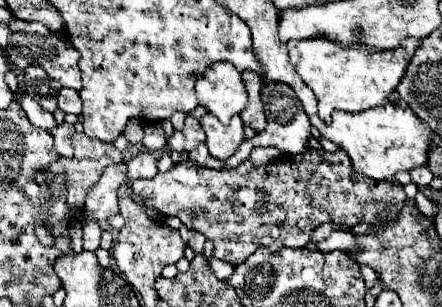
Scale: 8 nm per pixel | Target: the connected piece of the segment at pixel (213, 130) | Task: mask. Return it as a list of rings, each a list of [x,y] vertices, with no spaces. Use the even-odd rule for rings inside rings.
[[[207,113],[203,119],[203,129],[207,133],[207,147],[209,147],[209,153],[215,157],[215,159],[227,159],[231,157],[239,147],[241,143],[245,141],[245,133],[243,133],[243,121],[239,115],[235,115],[235,119],[231,119],[231,123],[225,127],[219,123],[219,119],[215,119],[215,115]]]

